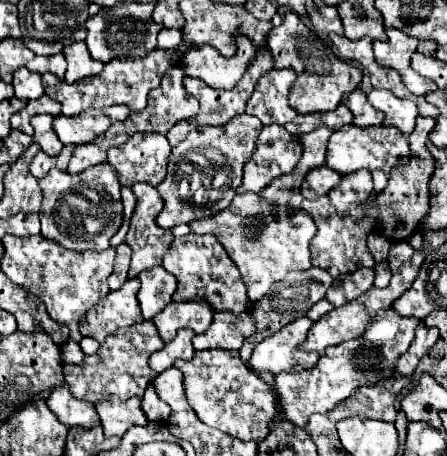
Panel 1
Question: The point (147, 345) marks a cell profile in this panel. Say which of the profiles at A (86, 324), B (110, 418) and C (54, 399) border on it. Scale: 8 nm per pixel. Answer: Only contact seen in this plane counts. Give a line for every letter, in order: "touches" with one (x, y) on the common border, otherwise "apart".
A: touches (119, 328)
B: touches (118, 398)
C: touches (77, 396)

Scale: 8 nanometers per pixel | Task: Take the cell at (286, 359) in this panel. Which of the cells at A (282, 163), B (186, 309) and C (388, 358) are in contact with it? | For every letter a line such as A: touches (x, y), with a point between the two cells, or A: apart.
A: apart
B: apart
C: touches (299, 371)

